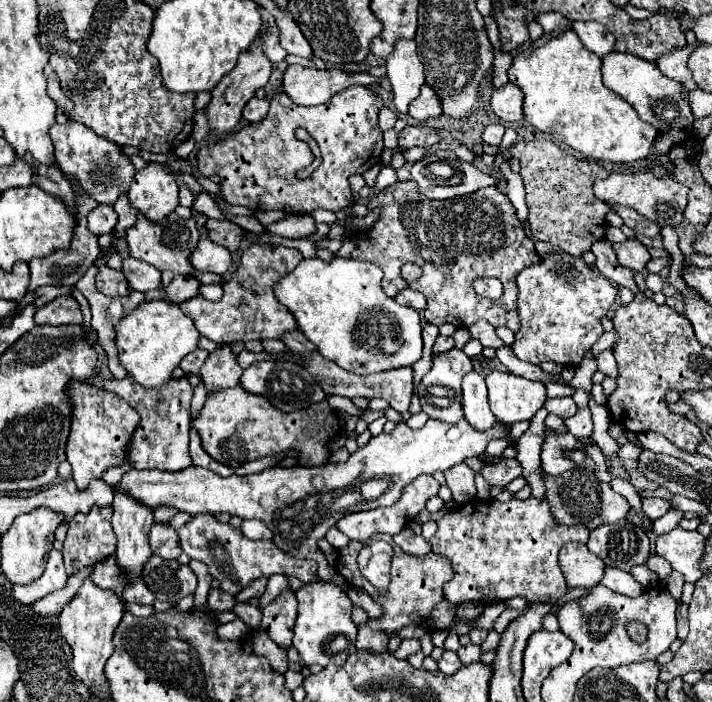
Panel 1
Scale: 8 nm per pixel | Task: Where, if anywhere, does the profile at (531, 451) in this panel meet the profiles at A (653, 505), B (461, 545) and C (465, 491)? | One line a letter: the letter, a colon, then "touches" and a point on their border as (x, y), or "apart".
A: apart
B: touches (538, 498)
C: apart

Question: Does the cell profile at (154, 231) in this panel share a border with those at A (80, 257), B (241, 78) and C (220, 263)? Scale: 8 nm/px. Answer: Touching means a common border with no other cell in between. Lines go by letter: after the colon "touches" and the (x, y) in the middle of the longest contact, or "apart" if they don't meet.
A: apart
B: apart
C: touches (191, 255)

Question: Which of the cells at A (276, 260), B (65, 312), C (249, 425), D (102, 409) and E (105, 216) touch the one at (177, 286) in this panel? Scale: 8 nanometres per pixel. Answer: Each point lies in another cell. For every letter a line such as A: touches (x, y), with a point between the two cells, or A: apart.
A: touches (188, 298)
B: apart
C: apart
D: apart
E: apart

